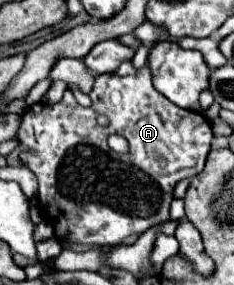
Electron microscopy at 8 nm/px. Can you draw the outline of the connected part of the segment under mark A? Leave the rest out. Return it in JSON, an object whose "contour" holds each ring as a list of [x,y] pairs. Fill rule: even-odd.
{"contour":[[[124,62],[118,70],[114,70],[112,74],[102,74],[98,76],[96,80],[96,86],[90,94],[92,98],[92,106],[90,108],[82,108],[76,98],[72,96],[70,90],[64,92],[64,98],[58,102],[58,104],[34,104],[30,106],[22,116],[20,116],[20,126],[16,130],[16,138],[18,138],[18,144],[20,146],[26,146],[26,148],[32,148],[34,152],[20,152],[20,160],[24,162],[24,166],[28,166],[36,178],[38,178],[38,184],[40,184],[40,190],[38,190],[38,200],[42,204],[42,210],[46,214],[48,220],[52,220],[54,224],[54,230],[56,230],[56,236],[60,236],[62,240],[70,240],[70,242],[78,242],[78,244],[120,244],[126,236],[132,236],[132,234],[140,234],[140,232],[146,232],[148,228],[156,226],[156,224],[162,224],[162,222],[168,222],[168,208],[170,208],[170,202],[174,198],[174,186],[182,180],[182,178],[190,178],[190,176],[196,176],[200,174],[200,170],[204,168],[206,164],[206,156],[210,152],[210,146],[212,146],[212,126],[210,122],[198,114],[198,112],[190,112],[190,110],[184,110],[184,108],[178,108],[176,104],[168,102],[162,94],[156,94],[154,86],[152,86],[152,74],[148,70],[148,66],[140,68],[140,70],[134,70],[134,66],[130,62]],[[100,114],[106,114],[110,124],[108,128],[102,128],[98,126],[96,118]],[[110,134],[120,134],[128,140],[128,152],[126,154],[116,154],[110,150],[108,146],[108,136]]]}

